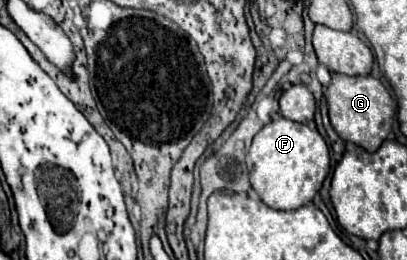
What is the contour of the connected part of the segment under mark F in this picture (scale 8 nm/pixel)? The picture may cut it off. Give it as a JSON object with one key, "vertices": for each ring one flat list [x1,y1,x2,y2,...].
{"vertices":[[277,116,265,124,253,138,247,152,247,168,253,190,275,210,297,210,313,200,329,174,329,148,317,130,305,124]]}

